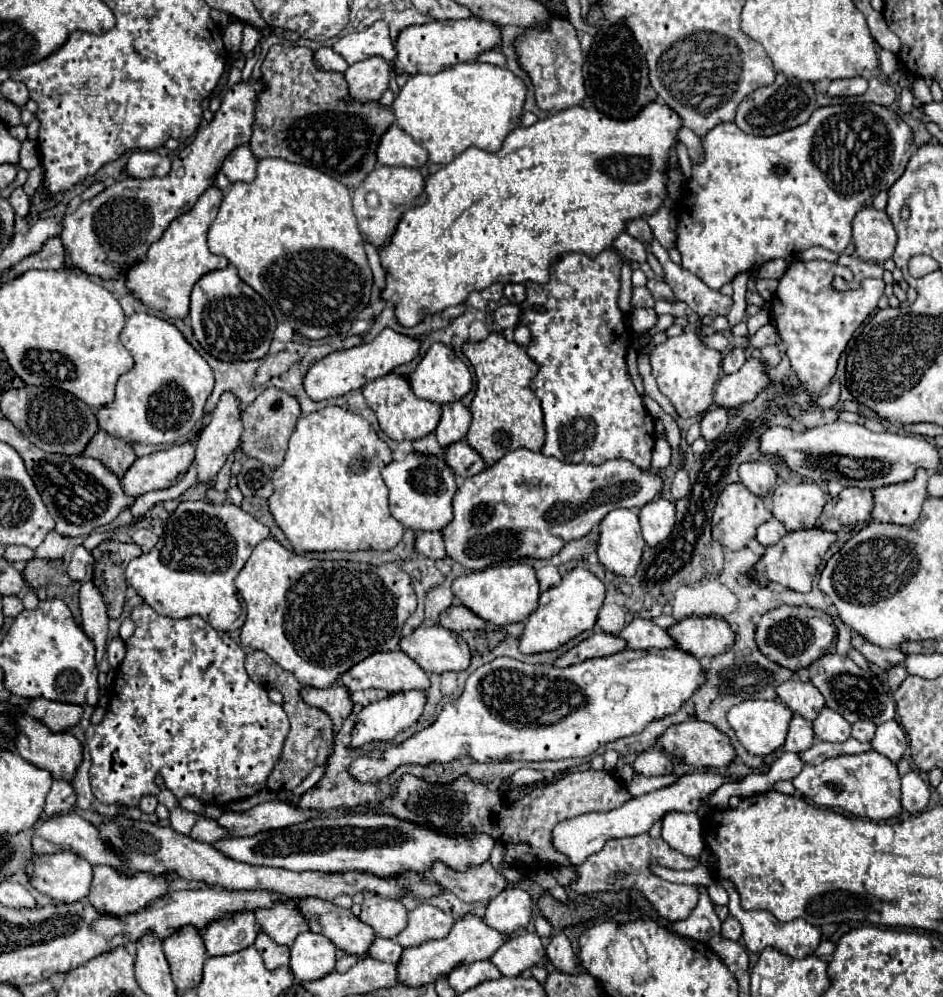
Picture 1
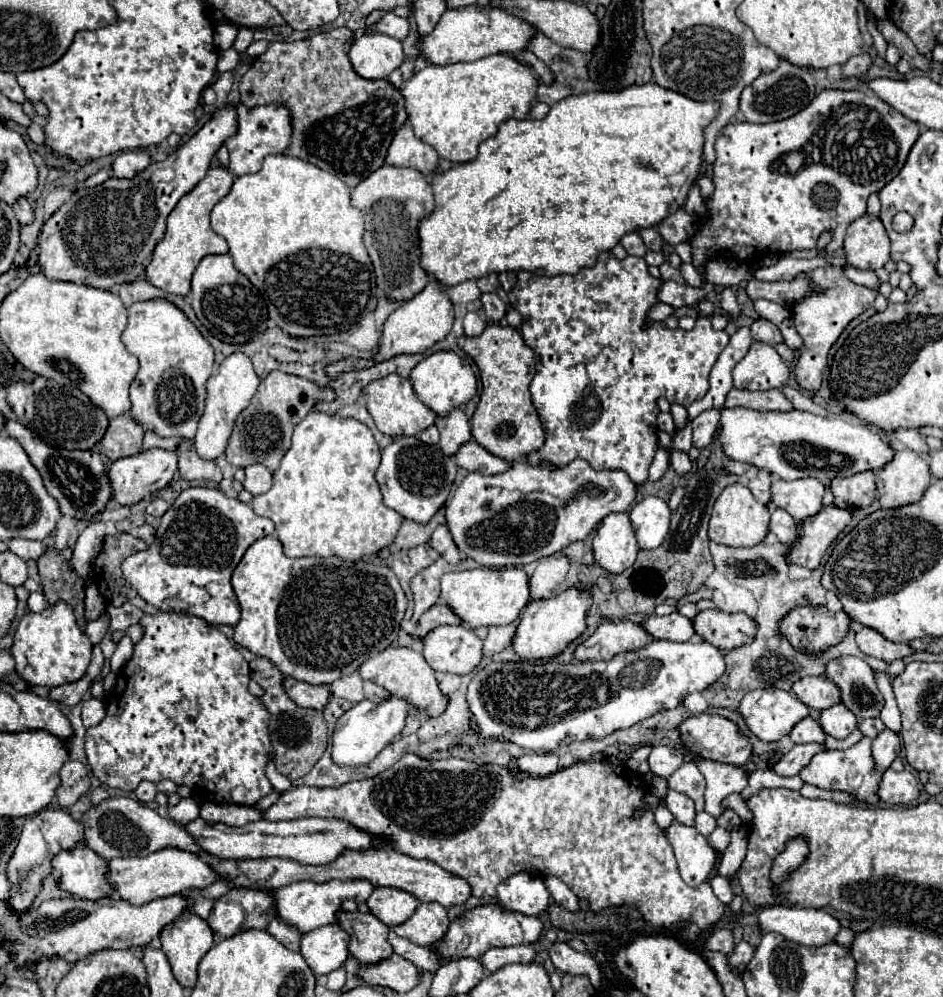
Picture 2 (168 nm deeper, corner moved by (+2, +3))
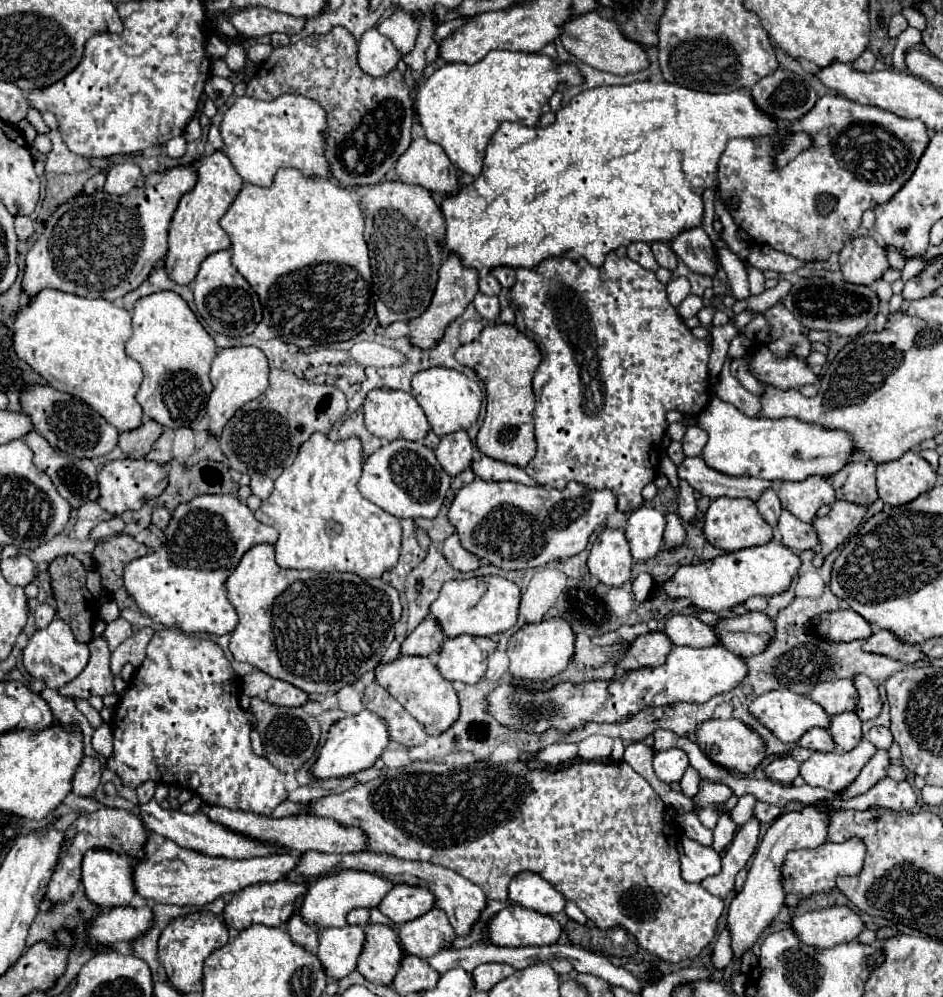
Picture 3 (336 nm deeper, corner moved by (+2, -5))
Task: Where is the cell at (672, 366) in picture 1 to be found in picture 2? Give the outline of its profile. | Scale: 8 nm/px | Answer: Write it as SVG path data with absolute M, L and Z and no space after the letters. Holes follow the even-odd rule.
M603 252L597 260L597 264L593 268L583 268L577 274L569 276L569 274L559 274L559 276L535 276L531 272L517 272L517 286L509 292L509 302L513 308L519 310L523 322L521 322L521 336L525 340L525 344L529 348L535 350L535 354L539 356L537 360L537 374L531 380L531 396L533 396L533 406L539 412L543 430L545 430L545 444L535 450L531 456L535 460L535 464L539 462L549 462L555 468L563 468L569 462L573 462L575 458L583 458L591 464L591 468L595 470L623 470L631 482L635 486L641 486L647 480L649 474L649 466L653 462L653 446L657 452L657 414L659 414L659 406L657 400L659 398L667 398L669 404L681 404L681 406L689 406L693 400L699 400L707 394L709 390L709 372L711 366L717 362L721 350L727 346L729 342L729 334L725 330L713 330L709 316L699 316L697 324L693 330L685 332L681 328L669 330L665 326L665 322L651 322L647 326L647 312L659 302L657 292L661 288L663 280L661 278L653 278L649 274L649 266L645 262L645 258L635 258L635 256L627 256L623 260L617 260L613 256L613 252Z

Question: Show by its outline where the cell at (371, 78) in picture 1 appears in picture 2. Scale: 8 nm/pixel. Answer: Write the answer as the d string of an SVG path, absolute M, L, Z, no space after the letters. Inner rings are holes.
M365 32L351 46L349 58L359 76L369 80L379 80L387 78L397 66L401 66L405 56L399 40L381 32L373 34Z

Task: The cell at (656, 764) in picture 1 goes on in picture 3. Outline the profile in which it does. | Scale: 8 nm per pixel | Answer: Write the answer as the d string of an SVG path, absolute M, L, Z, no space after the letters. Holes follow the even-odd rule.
M679 748L657 752L655 754L655 760L653 760L653 770L655 770L657 778L663 780L665 784L679 782L687 766L689 766L689 758Z

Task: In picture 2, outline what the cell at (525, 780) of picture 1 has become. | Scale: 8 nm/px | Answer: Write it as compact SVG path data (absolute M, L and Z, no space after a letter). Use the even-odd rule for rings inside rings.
M553 752L523 754L517 762L519 762L519 770L529 772L531 776L547 776L559 768L559 756Z

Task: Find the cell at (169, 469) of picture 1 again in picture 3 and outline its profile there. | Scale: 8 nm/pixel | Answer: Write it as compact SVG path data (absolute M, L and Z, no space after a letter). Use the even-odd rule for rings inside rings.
M113 460L107 462L99 472L101 498L97 500L113 516L121 516L129 510L139 510L147 500L157 498L167 488L167 470L151 460Z

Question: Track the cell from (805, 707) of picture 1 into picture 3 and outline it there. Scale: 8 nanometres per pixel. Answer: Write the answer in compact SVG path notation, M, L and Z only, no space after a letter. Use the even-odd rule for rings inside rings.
M833 680L833 682L819 682L809 698L817 702L829 716L853 710L857 704L857 690L853 690L851 680Z

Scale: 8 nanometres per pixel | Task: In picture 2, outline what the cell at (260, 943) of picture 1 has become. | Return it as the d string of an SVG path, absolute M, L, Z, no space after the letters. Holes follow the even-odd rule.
M273 918L267 930L269 930L283 946L287 946L287 948L293 950L293 952L299 952L299 948L301 948L301 936L303 936L303 934L297 930L297 926L287 924L287 922L281 920L281 918Z

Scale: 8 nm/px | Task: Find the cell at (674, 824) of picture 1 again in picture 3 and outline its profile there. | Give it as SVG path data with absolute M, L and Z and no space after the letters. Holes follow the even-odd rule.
M683 838L677 844L679 860L681 860L681 878L685 882L701 884L705 878L719 874L721 856L711 846L701 846L695 840Z

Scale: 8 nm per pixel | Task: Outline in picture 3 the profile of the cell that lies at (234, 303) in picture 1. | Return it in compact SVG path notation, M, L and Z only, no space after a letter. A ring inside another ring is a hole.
M227 250L215 252L203 260L191 288L195 294L195 306L199 316L217 334L225 334L229 338L253 334L255 326L261 322L259 298L257 294L251 292L251 286L247 284L247 280L233 268L231 254Z

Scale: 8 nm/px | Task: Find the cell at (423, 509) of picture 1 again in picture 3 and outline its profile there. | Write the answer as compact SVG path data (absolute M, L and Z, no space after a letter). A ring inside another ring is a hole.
M393 440L383 444L365 460L363 476L357 486L367 500L395 518L435 518L445 500L449 484L451 476L443 470L433 450L421 442Z

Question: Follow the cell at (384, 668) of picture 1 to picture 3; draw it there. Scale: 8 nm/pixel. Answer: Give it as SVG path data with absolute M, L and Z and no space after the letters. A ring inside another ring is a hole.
M399 656L393 662L381 664L375 668L375 682L385 688L423 728L427 734L441 734L445 732L459 716L459 702L457 694L447 682L431 658L425 656Z

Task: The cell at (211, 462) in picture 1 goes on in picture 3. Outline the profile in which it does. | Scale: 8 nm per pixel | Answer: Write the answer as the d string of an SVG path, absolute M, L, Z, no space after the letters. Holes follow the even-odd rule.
M233 346L219 350L213 366L211 366L211 384L213 392L207 402L207 414L209 414L209 426L207 432L215 438L221 438L221 432L225 424L233 418L233 414L249 400L255 400L269 388L269 366L265 354L255 346Z

